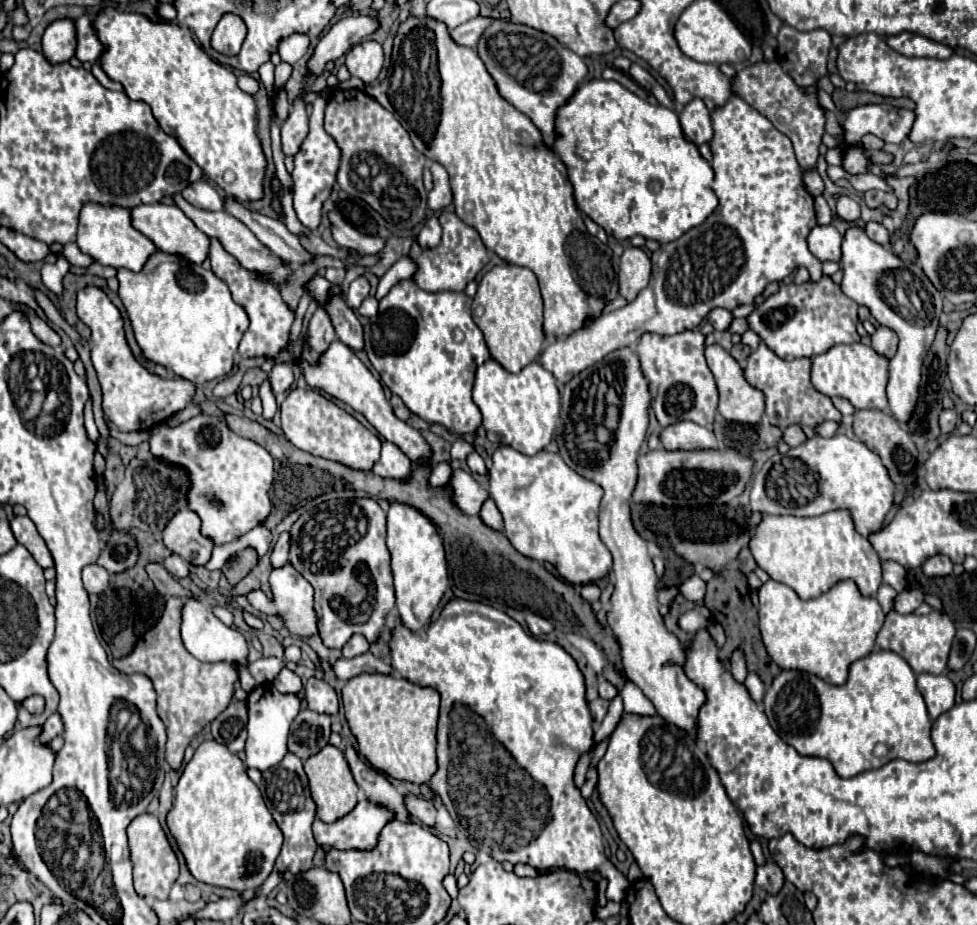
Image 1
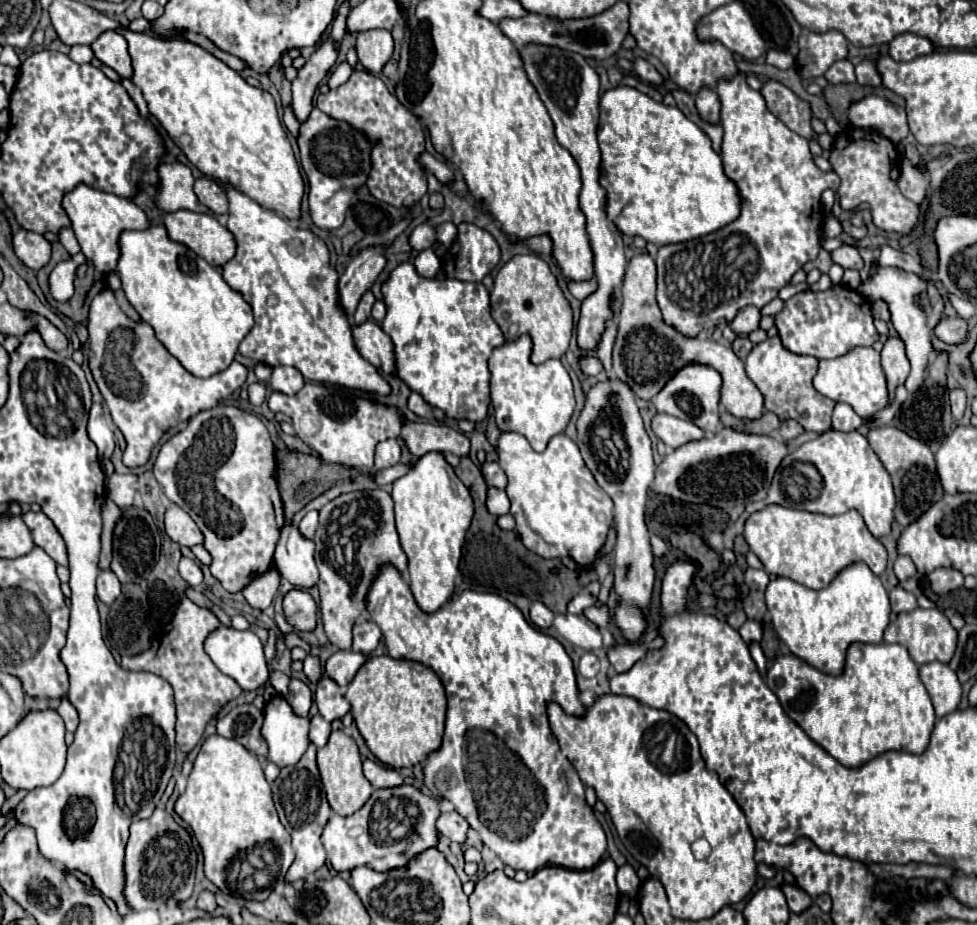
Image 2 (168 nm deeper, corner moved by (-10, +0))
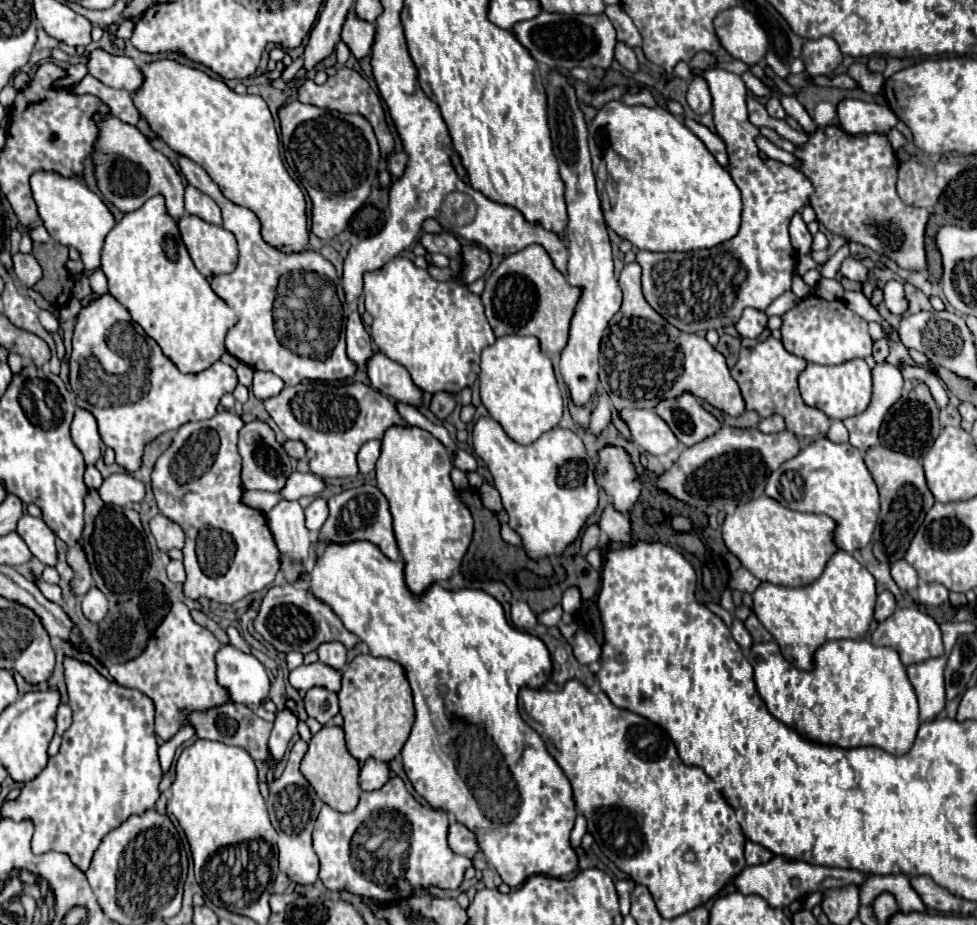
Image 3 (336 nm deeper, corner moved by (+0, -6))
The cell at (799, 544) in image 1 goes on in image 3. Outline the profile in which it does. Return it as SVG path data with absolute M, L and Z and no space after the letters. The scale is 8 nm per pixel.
M766 495L736 507L732 515L726 515L722 525L722 537L730 553L760 581L784 587L806 587L822 575L826 563L838 551L834 531L836 521L830 517L780 507L780 503Z

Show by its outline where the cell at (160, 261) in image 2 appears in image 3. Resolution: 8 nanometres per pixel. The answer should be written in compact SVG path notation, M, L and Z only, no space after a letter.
M156 195L148 199L140 209L126 213L122 221L108 233L102 249L102 271L108 279L110 295L118 299L138 323L148 337L152 337L162 353L178 367L182 373L206 371L226 353L226 333L238 323L234 309L220 299L210 287L208 279L194 267L182 239L176 221L164 211L164 197Z

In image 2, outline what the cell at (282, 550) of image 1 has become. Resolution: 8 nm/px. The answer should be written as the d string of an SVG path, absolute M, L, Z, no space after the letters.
M316 509L314 511L308 511L306 517L298 523L298 527L300 527L300 531L302 531L304 537L308 537L308 539L314 537L316 527L318 527L318 515L320 515L320 511L316 511Z

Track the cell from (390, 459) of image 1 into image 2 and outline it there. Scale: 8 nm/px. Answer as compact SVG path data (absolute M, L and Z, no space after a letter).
M386 439L376 445L376 457L374 457L376 469L392 467L398 461L400 461L400 445L396 439Z

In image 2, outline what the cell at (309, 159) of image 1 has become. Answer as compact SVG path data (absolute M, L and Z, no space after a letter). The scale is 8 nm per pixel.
M312 107L308 119L300 123L298 147L300 163L310 183L308 203L312 221L320 229L338 229L344 223L344 217L352 205L352 197L358 191L358 185L362 187L370 175L370 153L374 141L370 141L370 137L366 137L362 131L354 129L346 121L338 121L322 113L318 107Z

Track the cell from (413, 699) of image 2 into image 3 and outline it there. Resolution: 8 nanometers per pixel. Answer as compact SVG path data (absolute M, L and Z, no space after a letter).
M358 655L342 675L342 689L338 691L338 699L340 699L340 713L344 717L342 729L346 733L348 751L358 761L374 759L374 761L390 763L402 751L402 747L410 735L410 729L414 725L412 689L410 689L404 667L392 659L376 659L372 655Z

